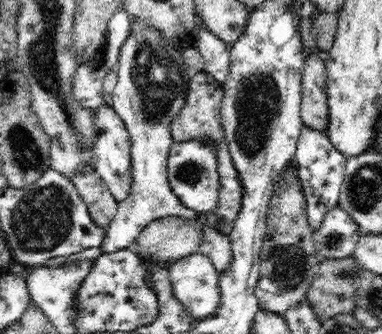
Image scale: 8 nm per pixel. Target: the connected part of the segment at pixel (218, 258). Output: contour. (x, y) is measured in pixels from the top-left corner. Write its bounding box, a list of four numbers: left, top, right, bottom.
[198,225,233,274]

